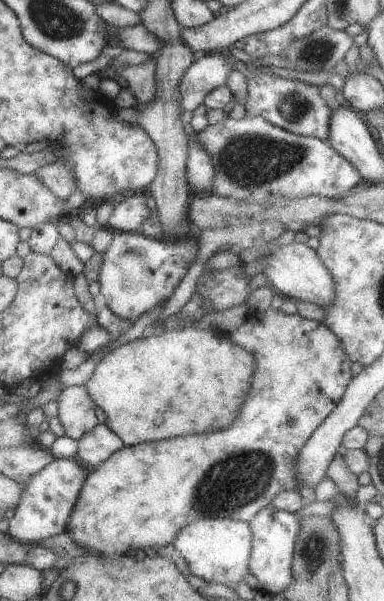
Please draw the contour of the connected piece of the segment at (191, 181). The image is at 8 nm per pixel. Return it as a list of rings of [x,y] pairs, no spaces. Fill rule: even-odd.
[[[198,129],[186,137],[186,181],[188,182],[189,191],[193,189],[195,191],[211,191],[214,177],[213,165],[211,164],[209,155],[198,144],[198,139],[196,138],[197,133]]]

